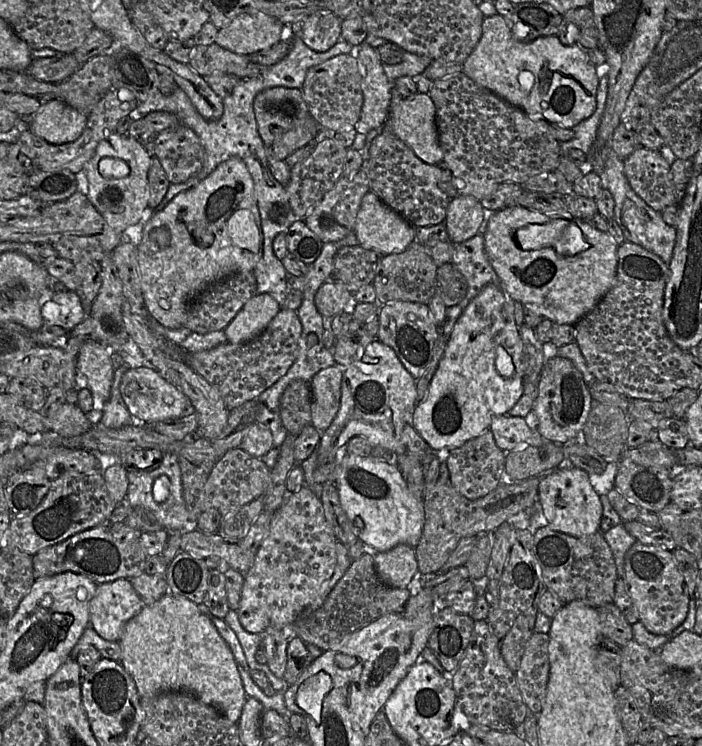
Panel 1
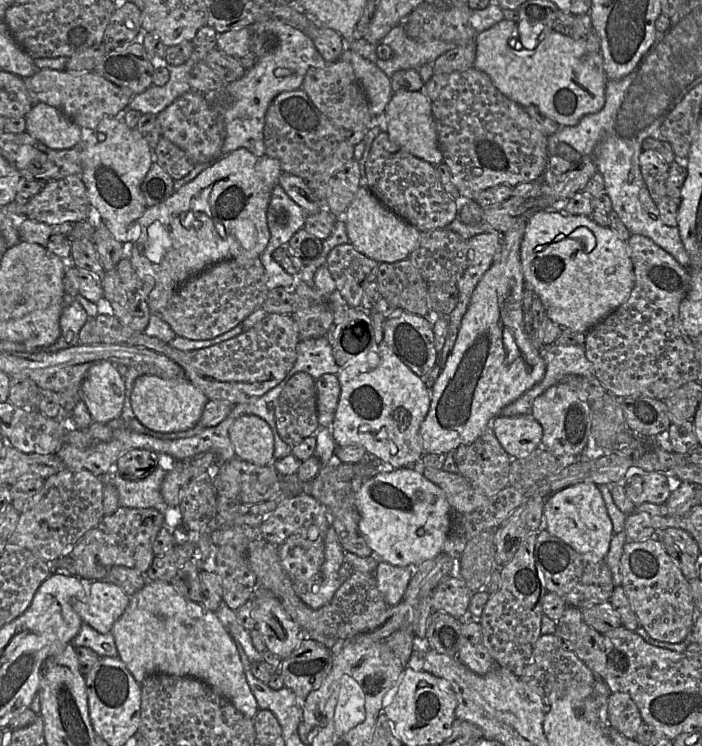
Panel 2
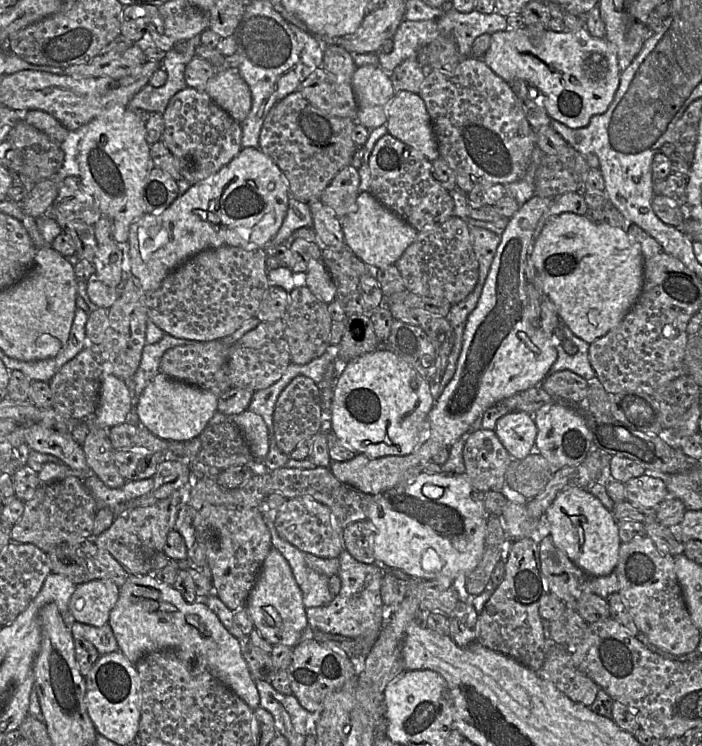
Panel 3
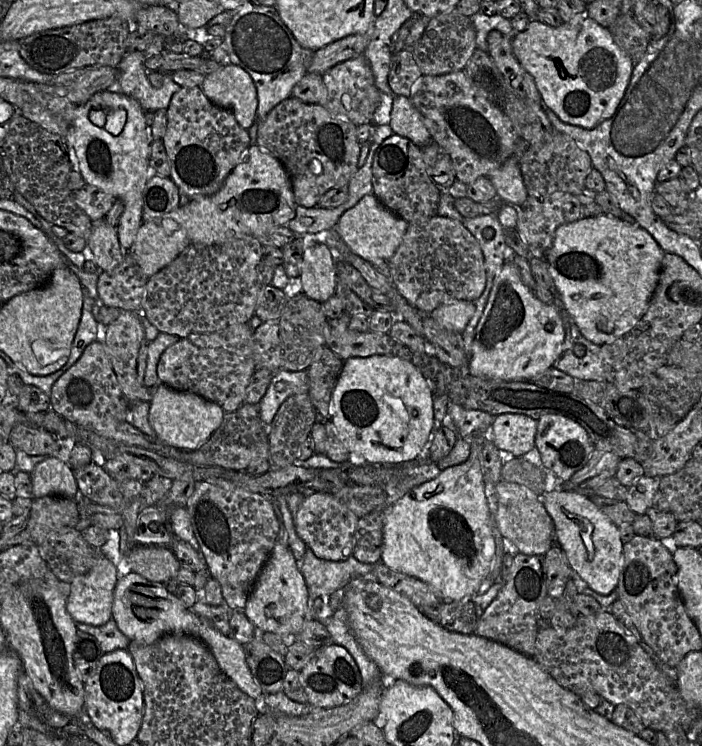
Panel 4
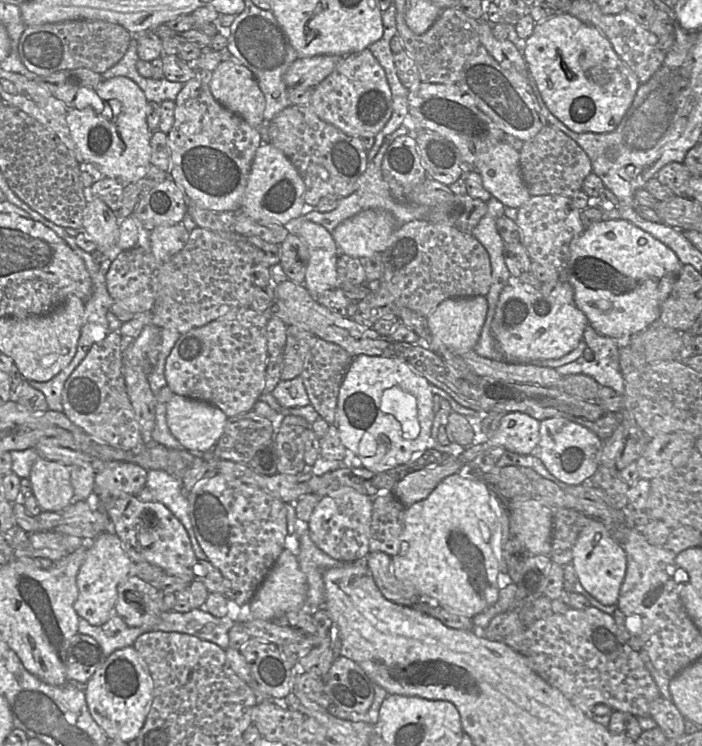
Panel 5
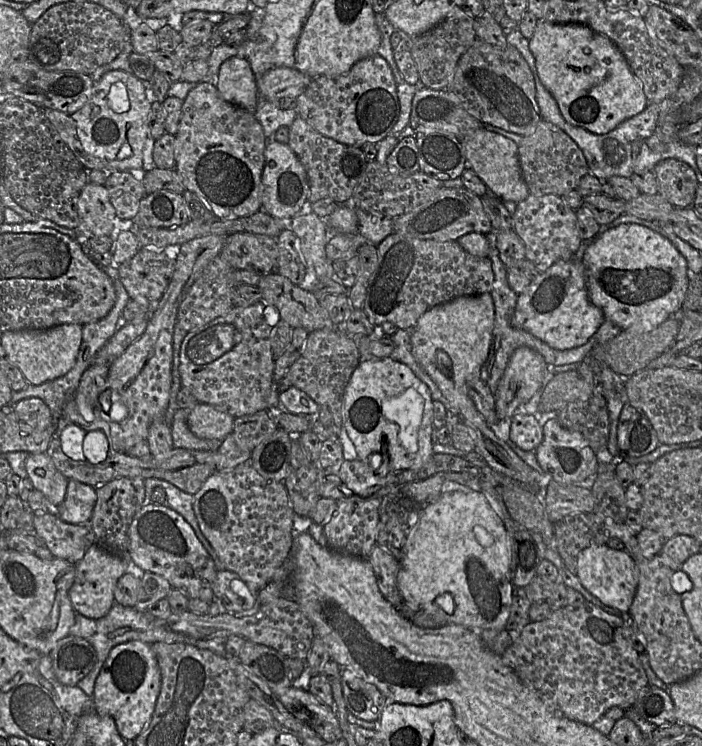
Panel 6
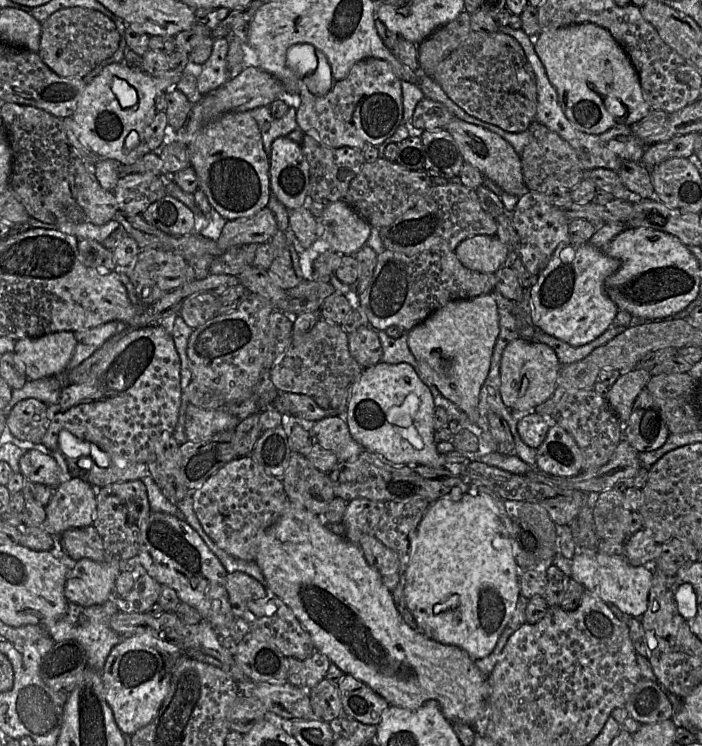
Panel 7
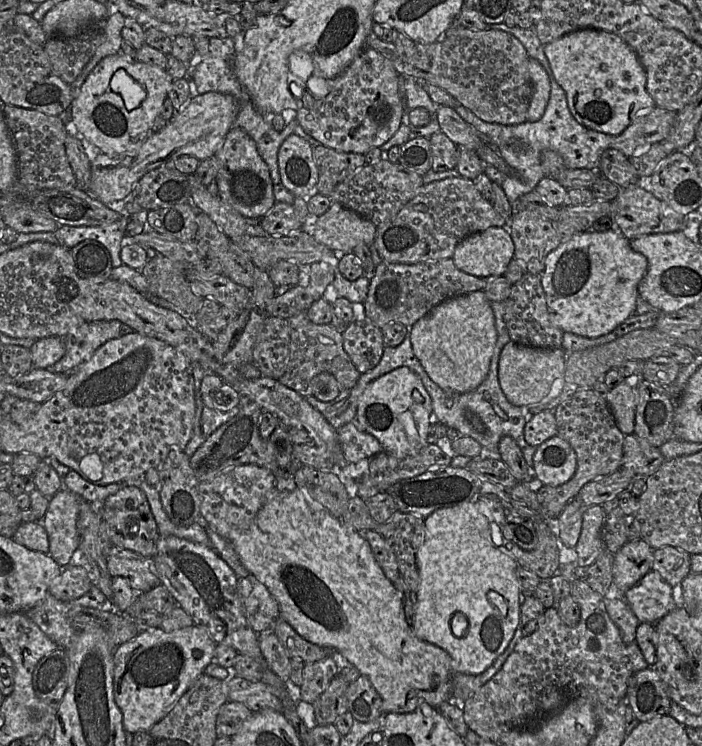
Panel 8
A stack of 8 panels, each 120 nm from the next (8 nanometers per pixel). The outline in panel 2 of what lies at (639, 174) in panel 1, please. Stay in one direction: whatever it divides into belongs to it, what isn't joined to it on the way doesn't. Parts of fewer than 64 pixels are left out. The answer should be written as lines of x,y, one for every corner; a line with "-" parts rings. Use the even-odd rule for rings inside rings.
645,150
639,156
640,170
652,200
657,204
665,196
669,165
655,150

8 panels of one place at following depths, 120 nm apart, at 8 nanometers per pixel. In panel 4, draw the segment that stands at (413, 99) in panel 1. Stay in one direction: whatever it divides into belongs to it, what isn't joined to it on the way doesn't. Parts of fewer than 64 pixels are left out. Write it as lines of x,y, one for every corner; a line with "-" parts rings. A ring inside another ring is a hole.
394,97
389,126
394,134
408,138
420,148
433,141
421,113
409,97

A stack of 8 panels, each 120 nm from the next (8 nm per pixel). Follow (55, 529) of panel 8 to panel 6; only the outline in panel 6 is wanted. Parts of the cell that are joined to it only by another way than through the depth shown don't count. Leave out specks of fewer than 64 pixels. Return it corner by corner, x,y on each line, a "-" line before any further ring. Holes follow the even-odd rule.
68,479
64,501
55,513
67,523
89,525
96,502
96,489
75,479

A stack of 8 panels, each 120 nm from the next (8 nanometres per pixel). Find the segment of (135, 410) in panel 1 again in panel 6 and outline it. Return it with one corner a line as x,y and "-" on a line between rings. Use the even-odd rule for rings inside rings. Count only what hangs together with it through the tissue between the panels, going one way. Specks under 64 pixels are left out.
198,403
190,410
187,423
198,438
223,440
232,431
233,420
233,416
210,404

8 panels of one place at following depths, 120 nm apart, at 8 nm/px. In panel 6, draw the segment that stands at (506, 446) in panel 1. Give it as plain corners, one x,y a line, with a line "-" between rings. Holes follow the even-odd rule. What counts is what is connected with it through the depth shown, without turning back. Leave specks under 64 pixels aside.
515,413
511,417
509,438
523,451
535,451
543,441
543,428
534,415

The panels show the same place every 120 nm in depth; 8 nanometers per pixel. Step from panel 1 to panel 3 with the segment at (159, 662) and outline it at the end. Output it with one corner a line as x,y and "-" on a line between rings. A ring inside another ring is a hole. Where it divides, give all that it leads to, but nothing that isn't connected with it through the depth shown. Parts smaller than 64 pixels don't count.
152,574
130,575
119,588
116,605
110,612
109,624
115,635
118,647
129,661
136,664
143,656
159,650
176,650
193,659
210,672
219,682
233,691
252,710
260,707
260,695
256,683
243,657
240,641
221,623
217,615
201,602
188,603
179,591
158,581

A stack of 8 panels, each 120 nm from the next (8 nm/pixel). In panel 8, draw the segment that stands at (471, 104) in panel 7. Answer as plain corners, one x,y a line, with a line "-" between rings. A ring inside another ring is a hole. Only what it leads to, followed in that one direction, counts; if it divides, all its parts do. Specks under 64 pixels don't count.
454,21
445,36
432,43
416,43
415,53
402,56
394,43
383,41
373,32
366,40
370,47
389,59
399,76
426,80
449,94
481,120
502,125
517,125
527,121
533,94
529,59
522,43
502,30
470,30

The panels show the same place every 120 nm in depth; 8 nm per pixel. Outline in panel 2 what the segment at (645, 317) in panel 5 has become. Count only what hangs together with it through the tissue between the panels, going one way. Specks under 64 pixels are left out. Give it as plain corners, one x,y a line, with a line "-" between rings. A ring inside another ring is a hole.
539,210
528,217
520,247
520,262
525,285
540,298
545,315
561,328
573,332
586,333
594,325
615,311
628,299
635,282
633,263
627,247
627,241
620,239
610,227
596,224
589,216
571,215
563,211

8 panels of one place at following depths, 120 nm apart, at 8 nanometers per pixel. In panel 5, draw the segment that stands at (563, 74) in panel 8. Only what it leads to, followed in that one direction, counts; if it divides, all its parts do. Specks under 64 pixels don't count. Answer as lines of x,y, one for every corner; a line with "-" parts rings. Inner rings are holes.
557,13
536,23
532,35
526,39
523,57
549,110
578,133
615,130
641,84
597,28
569,13

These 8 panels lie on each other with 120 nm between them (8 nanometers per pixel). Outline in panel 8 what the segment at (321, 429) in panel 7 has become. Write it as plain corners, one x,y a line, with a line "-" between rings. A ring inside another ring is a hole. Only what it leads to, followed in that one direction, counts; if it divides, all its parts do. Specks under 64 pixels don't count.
355,422
347,423
336,431
347,463
366,461
368,464
370,458
384,451
379,441
372,435
360,431

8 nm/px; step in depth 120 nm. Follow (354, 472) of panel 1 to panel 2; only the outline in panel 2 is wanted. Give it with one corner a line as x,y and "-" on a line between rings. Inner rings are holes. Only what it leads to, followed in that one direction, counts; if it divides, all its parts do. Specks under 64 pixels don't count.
418,467
388,468
374,476
356,480
355,507
360,514
359,528
366,543
382,561
395,566
417,567
442,553
451,533
451,508
445,492
428,480

